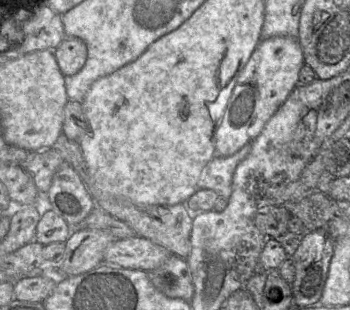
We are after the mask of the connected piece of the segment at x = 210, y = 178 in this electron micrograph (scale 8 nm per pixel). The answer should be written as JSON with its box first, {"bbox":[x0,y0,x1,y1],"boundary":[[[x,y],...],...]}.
{"bbox":[197,143,251,199],"boundary":[[[251,143],[228,157],[214,156],[202,169],[197,185],[199,189],[212,189],[220,197],[229,199],[232,193],[233,173],[237,165],[246,158]]]}

